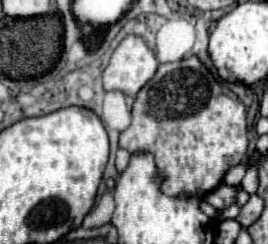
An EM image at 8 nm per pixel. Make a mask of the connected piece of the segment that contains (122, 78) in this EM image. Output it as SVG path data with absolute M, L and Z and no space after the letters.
M126 36L102 72L104 90L120 90L126 96L136 96L154 76L156 68L156 54L146 46L146 42L140 36Z

